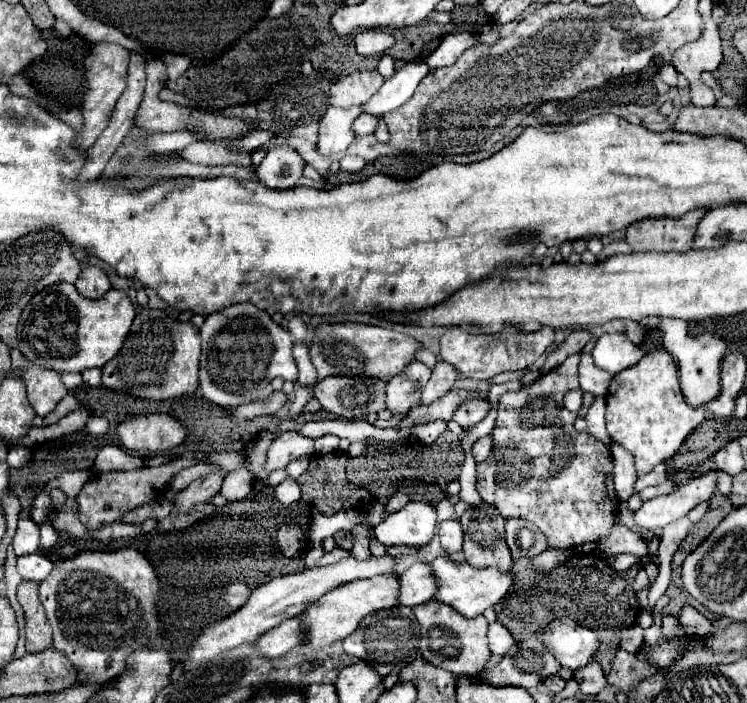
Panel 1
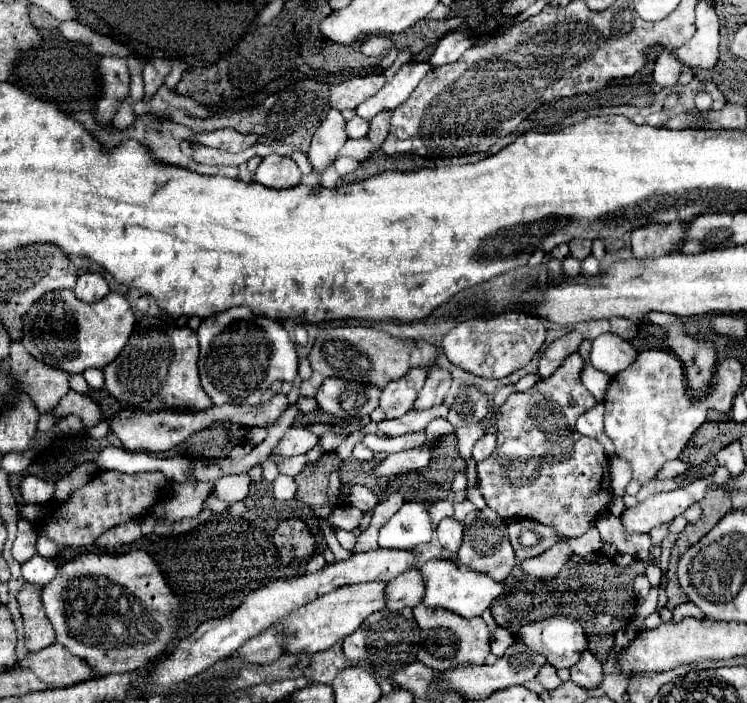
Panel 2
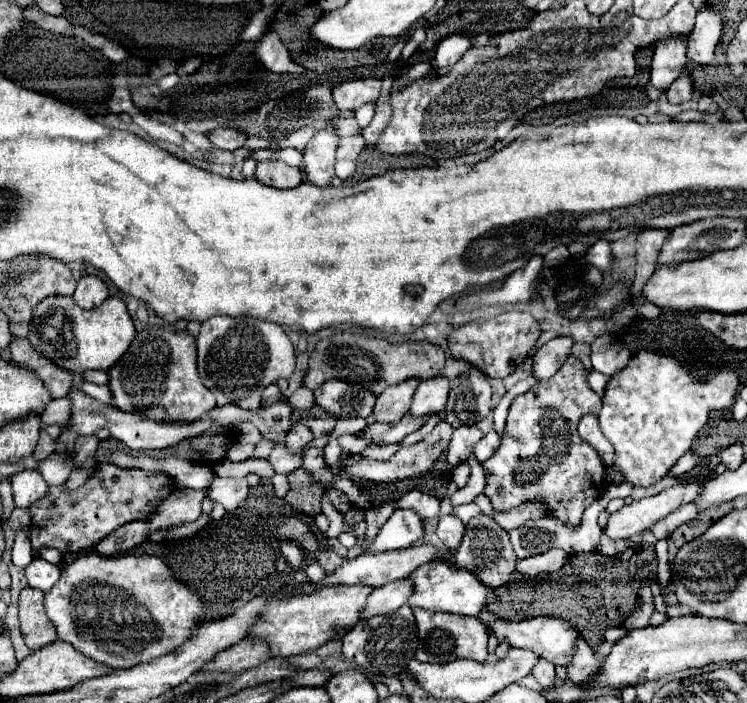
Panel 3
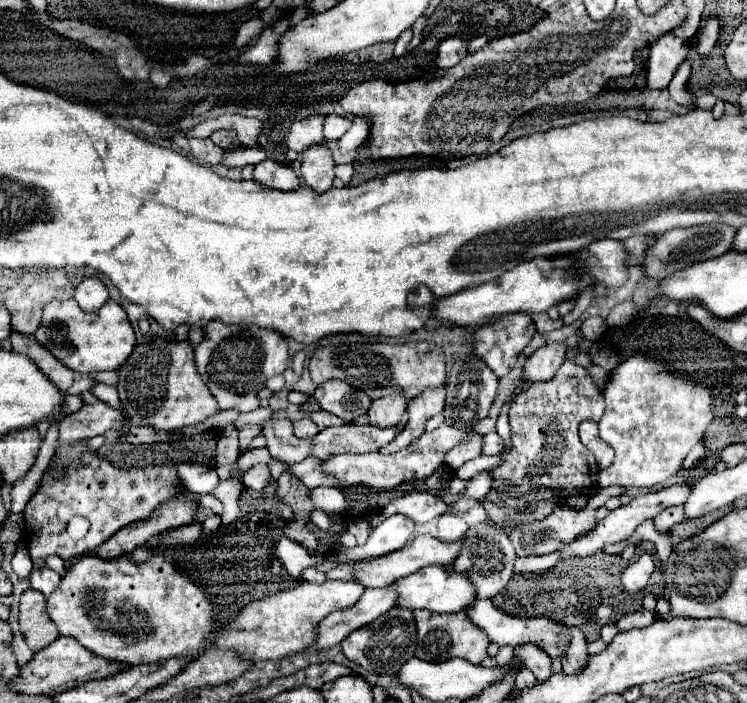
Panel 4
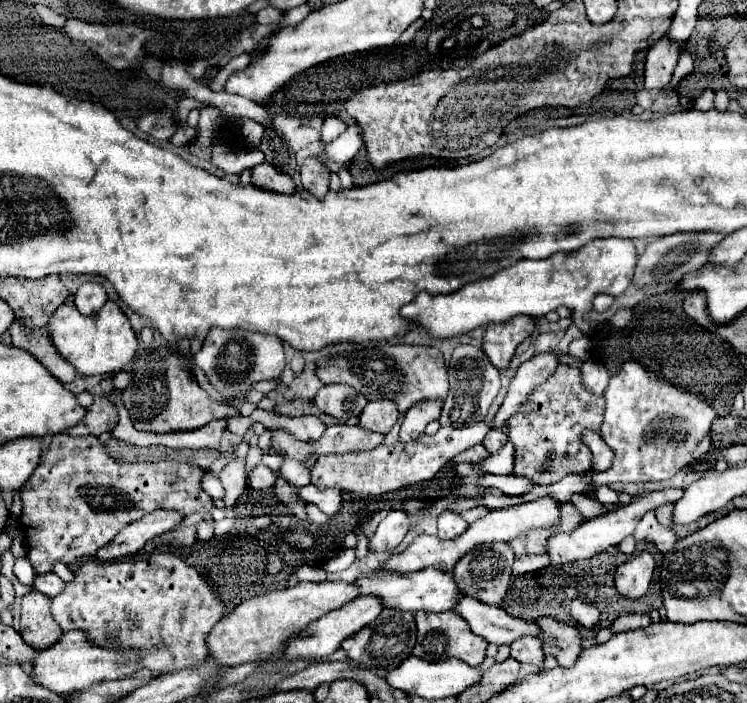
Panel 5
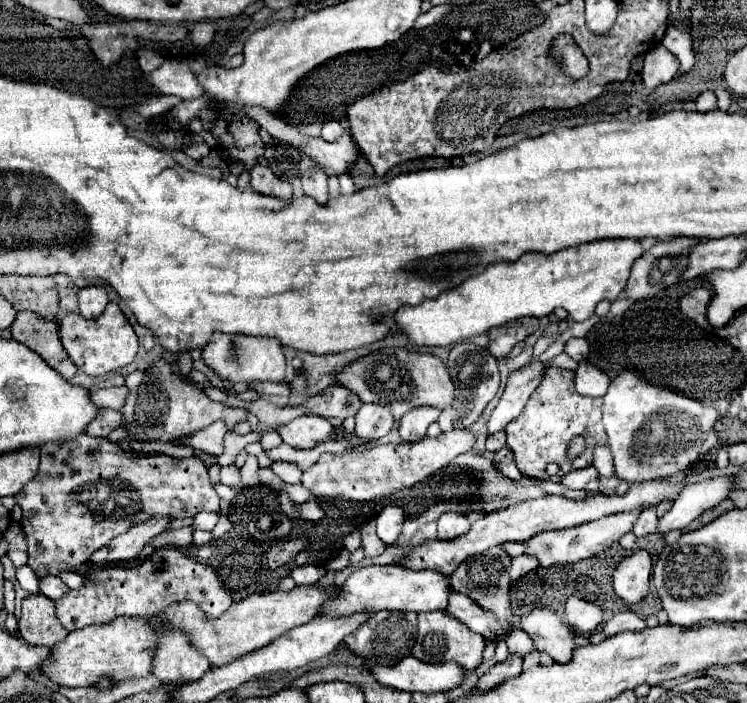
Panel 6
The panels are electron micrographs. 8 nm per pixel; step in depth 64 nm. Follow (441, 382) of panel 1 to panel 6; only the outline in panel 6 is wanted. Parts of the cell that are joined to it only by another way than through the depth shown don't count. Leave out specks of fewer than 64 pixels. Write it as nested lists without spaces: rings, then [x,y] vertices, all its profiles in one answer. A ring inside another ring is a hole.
[[[414,408],[412,412],[406,412],[400,420],[400,438],[404,442],[418,442],[426,436],[426,430],[432,422],[436,422],[440,412],[436,408]]]

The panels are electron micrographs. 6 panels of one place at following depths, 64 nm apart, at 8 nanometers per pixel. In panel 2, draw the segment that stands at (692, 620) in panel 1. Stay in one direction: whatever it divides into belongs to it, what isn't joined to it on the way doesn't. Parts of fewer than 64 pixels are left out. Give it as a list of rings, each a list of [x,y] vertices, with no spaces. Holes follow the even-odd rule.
[[[690,602],[680,604],[680,606],[676,606],[676,608],[672,610],[672,620],[682,620],[682,618],[688,618],[688,616],[692,616],[692,618],[704,618],[702,610],[700,610],[698,606],[690,604]]]

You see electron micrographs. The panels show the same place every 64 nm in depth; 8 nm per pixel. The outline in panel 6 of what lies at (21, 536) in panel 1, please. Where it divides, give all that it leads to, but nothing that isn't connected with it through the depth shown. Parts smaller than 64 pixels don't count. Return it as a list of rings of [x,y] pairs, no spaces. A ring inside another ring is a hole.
[[[24,566],[24,568],[20,568],[18,572],[16,572],[16,578],[18,578],[18,582],[20,582],[20,586],[28,592],[28,594],[38,594],[40,592],[40,584],[38,584],[38,578],[36,578],[36,574],[28,568],[28,566]]]

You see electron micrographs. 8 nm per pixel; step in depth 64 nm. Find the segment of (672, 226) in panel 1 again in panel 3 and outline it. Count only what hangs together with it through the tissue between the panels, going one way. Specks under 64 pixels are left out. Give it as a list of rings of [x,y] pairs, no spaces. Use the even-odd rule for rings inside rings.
[[[640,232],[636,240],[636,275],[632,282],[631,291],[634,296],[634,304],[642,304],[641,290],[644,282],[650,280],[656,264],[656,254],[662,246],[662,242],[668,238],[668,232]]]

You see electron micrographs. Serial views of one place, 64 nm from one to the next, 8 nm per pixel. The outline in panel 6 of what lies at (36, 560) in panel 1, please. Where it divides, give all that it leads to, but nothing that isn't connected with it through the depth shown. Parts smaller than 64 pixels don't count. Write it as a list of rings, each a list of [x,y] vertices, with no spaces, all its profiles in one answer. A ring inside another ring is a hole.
[[[46,576],[44,580],[40,580],[40,592],[54,602],[58,602],[62,596],[66,596],[68,590],[70,588],[58,576]]]

